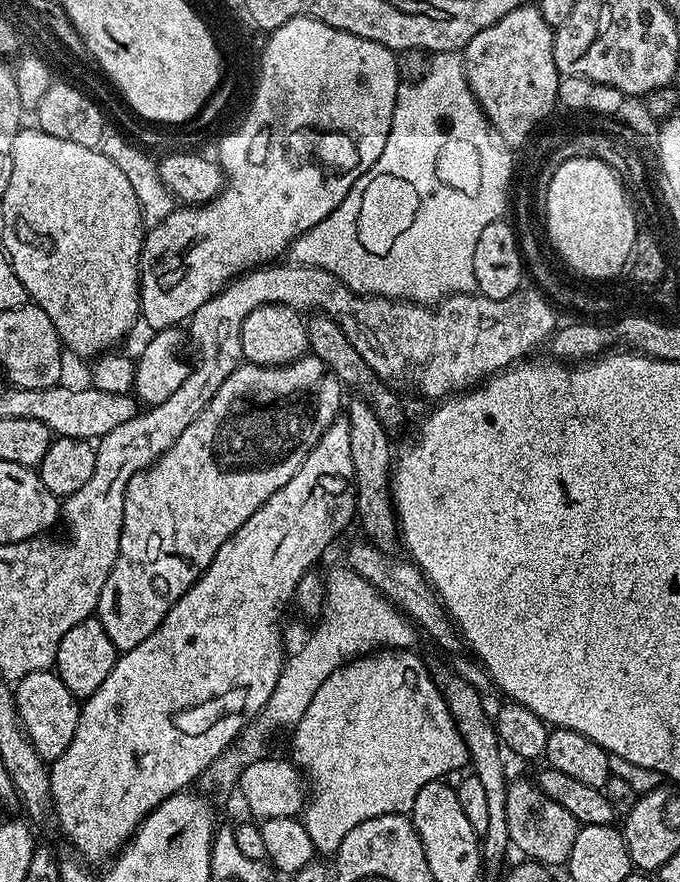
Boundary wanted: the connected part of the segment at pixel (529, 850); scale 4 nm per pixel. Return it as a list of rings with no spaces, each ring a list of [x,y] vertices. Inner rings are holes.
[[[513,779],[509,783],[506,790],[506,823],[511,847],[524,855],[521,857],[545,866],[567,865],[570,850],[574,850],[574,838],[578,838],[582,827],[566,806],[558,806],[558,802],[554,802],[554,798],[547,796],[531,779]]]

